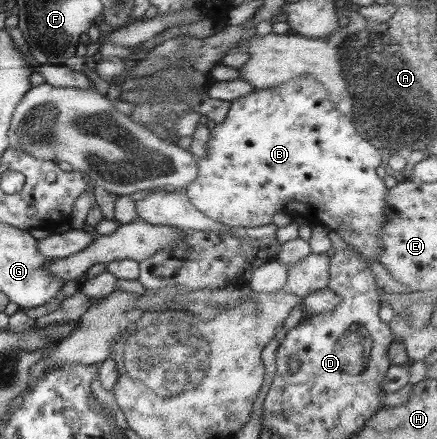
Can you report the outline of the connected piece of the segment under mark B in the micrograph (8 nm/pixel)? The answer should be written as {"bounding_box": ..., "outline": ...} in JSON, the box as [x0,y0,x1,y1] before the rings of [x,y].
{"bounding_box":[186,76,386,261],"outline":[[[309,76],[301,77],[275,89],[255,90],[230,102],[223,121],[209,132],[205,156],[195,160],[197,176],[187,184],[186,195],[197,211],[226,227],[265,226],[272,223],[275,212],[282,210],[290,218],[301,217],[307,224],[327,227],[365,259],[377,261],[386,194],[382,178],[375,173],[381,164],[380,151],[359,136],[351,121],[335,110],[319,83]]]}

